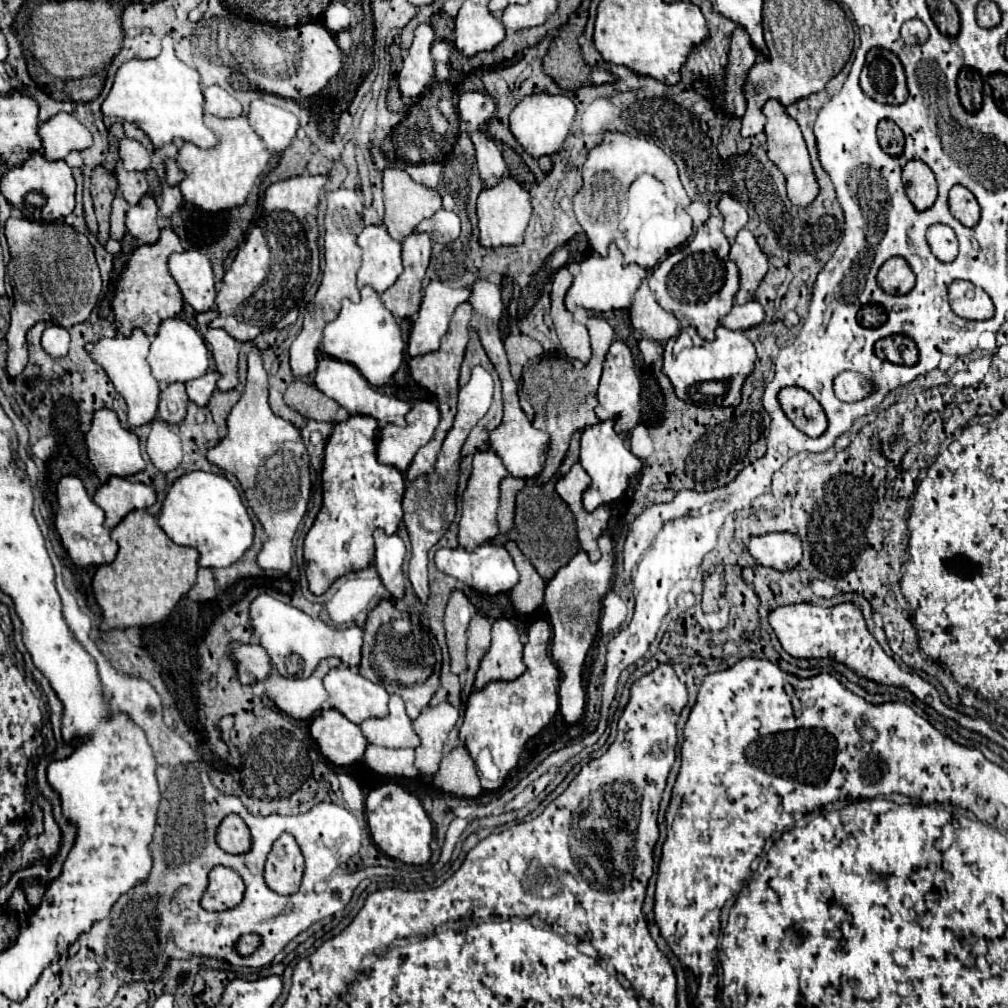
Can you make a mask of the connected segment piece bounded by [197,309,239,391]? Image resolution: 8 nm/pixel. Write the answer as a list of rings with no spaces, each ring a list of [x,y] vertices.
[[[207,311],[197,315],[197,329],[203,335],[203,339],[209,343],[211,355],[215,359],[217,371],[221,373],[221,379],[217,381],[219,391],[229,391],[237,387],[239,375],[237,375],[237,357],[239,357],[239,345],[233,337],[229,337],[223,329],[211,329],[209,323],[217,317],[219,313]]]

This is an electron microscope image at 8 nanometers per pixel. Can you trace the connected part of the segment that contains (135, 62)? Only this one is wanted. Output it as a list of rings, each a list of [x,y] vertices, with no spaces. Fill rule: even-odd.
[[[165,37],[163,41],[163,51],[159,57],[155,59],[131,59],[127,63],[123,63],[115,75],[115,83],[107,95],[107,99],[101,105],[103,115],[111,115],[111,117],[119,117],[125,121],[135,123],[139,129],[143,129],[147,133],[147,137],[153,141],[155,147],[165,147],[167,143],[171,143],[173,139],[183,139],[189,143],[195,143],[201,149],[209,149],[217,145],[217,137],[213,135],[213,131],[207,127],[207,113],[205,111],[205,85],[203,85],[203,77],[187,67],[183,61],[177,59],[175,51],[173,51],[173,39]]]

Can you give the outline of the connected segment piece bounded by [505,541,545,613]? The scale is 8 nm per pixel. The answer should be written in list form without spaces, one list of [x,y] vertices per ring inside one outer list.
[[[507,541],[505,549],[511,553],[515,567],[521,573],[519,583],[513,587],[513,605],[519,613],[535,613],[543,605],[543,593],[545,593],[545,581],[541,575],[537,575],[537,569],[521,555],[517,543]]]

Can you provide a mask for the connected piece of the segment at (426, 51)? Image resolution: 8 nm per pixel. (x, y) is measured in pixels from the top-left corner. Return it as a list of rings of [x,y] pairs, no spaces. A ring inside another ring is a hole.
[[[423,23],[415,31],[413,45],[403,59],[403,71],[399,71],[399,91],[405,97],[419,97],[435,77],[435,61],[431,57],[431,45],[435,31],[429,23]]]

